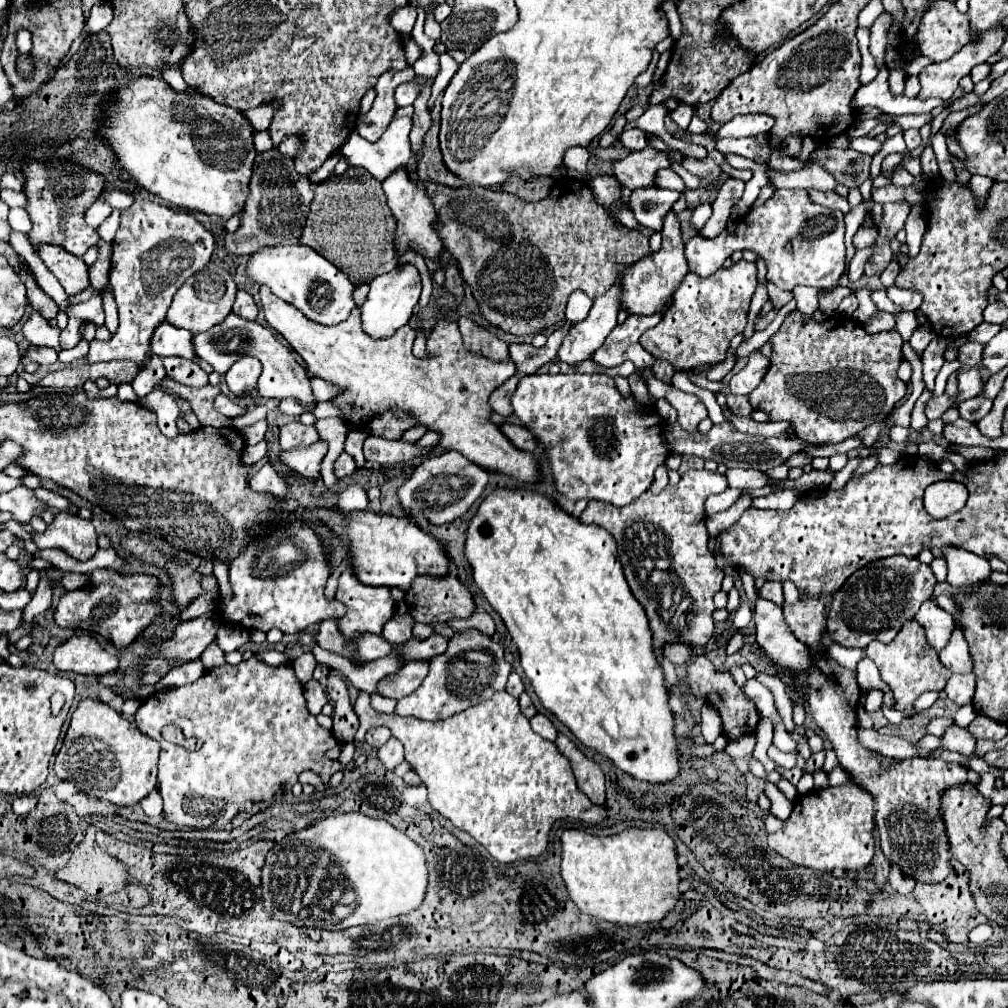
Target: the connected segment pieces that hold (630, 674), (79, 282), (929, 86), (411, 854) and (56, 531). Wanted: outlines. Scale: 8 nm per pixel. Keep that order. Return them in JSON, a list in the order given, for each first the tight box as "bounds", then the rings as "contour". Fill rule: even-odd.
[{"bounds":[466,488,680,782],"contour":[[[496,488],[482,502],[482,506],[478,508],[476,516],[472,518],[472,522],[468,526],[466,558],[472,566],[476,586],[486,596],[490,606],[500,614],[504,626],[508,628],[508,634],[512,636],[514,644],[518,646],[522,668],[524,668],[526,676],[530,678],[530,684],[532,684],[536,696],[540,698],[540,704],[546,710],[550,710],[562,724],[566,724],[570,728],[570,732],[586,748],[592,748],[592,750],[600,752],[602,756],[612,760],[612,764],[616,768],[630,774],[632,778],[646,780],[646,782],[670,782],[670,780],[674,780],[680,774],[680,762],[678,762],[680,756],[678,756],[678,748],[676,748],[678,742],[676,742],[676,734],[674,734],[674,716],[672,716],[670,706],[668,706],[668,688],[664,686],[664,672],[662,672],[662,666],[658,664],[656,654],[654,654],[652,632],[650,632],[650,626],[648,626],[648,618],[644,614],[644,608],[632,596],[632,592],[628,588],[628,582],[624,578],[622,566],[616,558],[614,538],[608,532],[604,532],[604,528],[600,528],[600,526],[582,524],[580,520],[576,520],[574,516],[570,516],[568,512],[564,512],[552,500],[548,500],[546,496],[542,496],[538,492]]]},{"bounds":[38,246,90,296],"contour":[[[40,246],[38,256],[44,260],[48,270],[60,280],[68,296],[76,296],[90,286],[88,280],[88,266],[82,258],[60,250],[60,246]]]},{"bounds":[918,28,1006,100],"contour":[[[996,28],[996,30],[986,30],[976,38],[976,42],[966,44],[960,52],[956,52],[952,58],[946,62],[930,64],[920,72],[920,96],[918,98],[942,98],[948,100],[954,90],[958,88],[960,78],[968,76],[970,70],[976,64],[986,62],[992,54],[1000,50],[1006,38],[1006,28]]]},{"bounds":[262,812,428,930],"contour":[[[360,812],[332,814],[274,844],[262,868],[262,890],[264,908],[276,920],[322,930],[346,930],[352,926],[402,916],[420,908],[428,890],[428,866],[420,846],[392,824],[368,818]]]},{"bounds":[32,512,96,562],"contour":[[[58,512],[54,518],[54,524],[46,528],[42,534],[32,534],[32,540],[36,546],[42,548],[58,548],[66,552],[70,558],[86,562],[90,560],[96,550],[96,530],[90,520],[82,520],[78,516]]]}]

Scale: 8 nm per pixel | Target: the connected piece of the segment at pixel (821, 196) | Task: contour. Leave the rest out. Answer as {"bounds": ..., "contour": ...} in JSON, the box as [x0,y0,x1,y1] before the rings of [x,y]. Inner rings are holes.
{"bounds":[808,190,850,214],"contour":[[[808,190],[810,192],[810,198],[812,202],[820,204],[820,206],[826,206],[826,208],[834,208],[834,210],[842,210],[844,214],[850,212],[850,204],[846,198],[842,198],[840,194],[836,192],[818,192],[818,190]]]}

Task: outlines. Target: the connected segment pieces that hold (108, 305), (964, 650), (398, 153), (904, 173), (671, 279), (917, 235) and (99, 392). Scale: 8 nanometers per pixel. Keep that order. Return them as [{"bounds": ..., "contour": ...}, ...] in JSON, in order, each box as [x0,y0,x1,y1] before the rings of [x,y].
[{"bounds":[100,292,118,334],"contour":[[[104,292],[100,294],[102,296],[102,302],[104,302],[104,312],[106,312],[106,328],[110,330],[110,334],[116,332],[116,326],[118,326],[118,310],[116,310],[116,302],[112,298],[112,292]]]},{"bounds":[940,626,972,672],"contour":[[[956,626],[956,630],[952,630],[952,638],[948,640],[948,646],[944,646],[944,650],[940,652],[940,662],[950,672],[972,672],[968,644],[964,640],[960,626]]]},{"bounds":[340,118,412,182],"contour":[[[394,118],[378,142],[370,144],[354,132],[350,134],[340,152],[346,158],[348,168],[360,166],[382,182],[394,170],[408,164],[408,158],[411,156],[408,140],[410,128],[412,118]]]},{"bounds":[892,165,914,187],"contour":[[[903,165],[895,167],[892,184],[897,187],[908,187],[913,184],[914,177],[905,169]]]},{"bounds":[620,210,688,316],"contour":[[[670,210],[664,216],[660,252],[642,258],[642,262],[636,262],[632,268],[626,270],[624,298],[620,298],[620,310],[626,310],[628,314],[642,314],[642,316],[664,310],[686,274],[688,274],[688,264],[684,256],[684,242],[680,236],[680,222],[676,214]]]},{"bounds":[906,206,926,256],"contour":[[[914,206],[908,214],[908,220],[906,220],[906,232],[908,232],[908,256],[916,256],[920,252],[920,240],[922,240],[922,234],[926,230],[926,218],[924,218],[924,208],[922,206]]]},{"bounds":[82,380,118,398],"contour":[[[88,380],[88,382],[82,386],[82,390],[86,392],[88,398],[108,398],[108,396],[116,396],[116,390],[118,390],[118,388],[98,388],[96,382]]]}]

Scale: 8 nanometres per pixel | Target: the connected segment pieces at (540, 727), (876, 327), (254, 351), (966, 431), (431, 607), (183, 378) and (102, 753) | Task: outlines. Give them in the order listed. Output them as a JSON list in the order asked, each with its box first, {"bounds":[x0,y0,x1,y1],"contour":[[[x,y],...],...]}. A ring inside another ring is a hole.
[{"bounds":[530,714,558,742],"contour":[[[536,714],[536,716],[530,720],[530,724],[532,724],[532,730],[534,730],[536,734],[540,734],[544,740],[550,740],[550,742],[556,740],[558,732],[556,732],[556,728],[552,726],[552,722],[550,722],[544,714]]]},{"bounds":[864,312,896,334],"contour":[[[878,312],[874,314],[872,318],[868,318],[864,324],[864,330],[870,334],[878,334],[878,332],[890,332],[890,330],[896,330],[896,318],[888,312]]]},{"bounds":[194,314,318,412],"contour":[[[230,314],[222,324],[214,326],[208,332],[196,334],[194,336],[194,346],[196,346],[196,354],[206,360],[208,364],[212,364],[212,368],[218,374],[226,374],[226,370],[242,356],[254,356],[262,362],[264,374],[262,374],[262,390],[260,396],[262,398],[294,398],[298,400],[298,404],[306,410],[312,412],[318,404],[318,400],[312,394],[312,386],[310,386],[310,376],[306,372],[306,368],[294,358],[292,350],[266,326],[260,326],[258,322],[250,322],[244,320],[236,314]]]},{"bounds":[942,418,970,446],"contour":[[[958,418],[952,424],[946,424],[942,430],[942,436],[948,444],[960,444],[960,446],[970,446],[970,422]]]},{"bounds":[406,576,474,622],"contour":[[[420,576],[406,592],[406,606],[416,622],[442,622],[468,618],[474,612],[474,600],[468,588],[454,576]]]},{"bounds":[164,358,208,388],"contour":[[[164,358],[164,368],[170,378],[186,386],[202,388],[208,384],[208,374],[196,362],[190,362],[184,358]]]},{"bounds":[54,698,160,806],"contour":[[[88,698],[88,700],[82,700],[72,714],[70,728],[68,728],[66,738],[62,742],[60,754],[54,762],[54,772],[62,780],[68,780],[68,782],[76,784],[76,788],[80,792],[84,792],[92,798],[108,800],[116,806],[132,806],[132,804],[144,800],[156,788],[158,752],[160,752],[160,746],[158,746],[156,740],[140,734],[140,730],[132,722],[122,718],[122,714],[112,710],[110,706]]]}]

